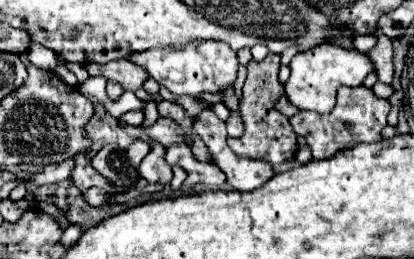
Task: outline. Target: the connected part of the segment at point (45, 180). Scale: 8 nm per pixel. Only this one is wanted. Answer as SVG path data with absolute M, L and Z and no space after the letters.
M70 158L62 163L47 164L41 173L35 174L30 181L36 185L52 184L70 177L74 169L74 159Z

